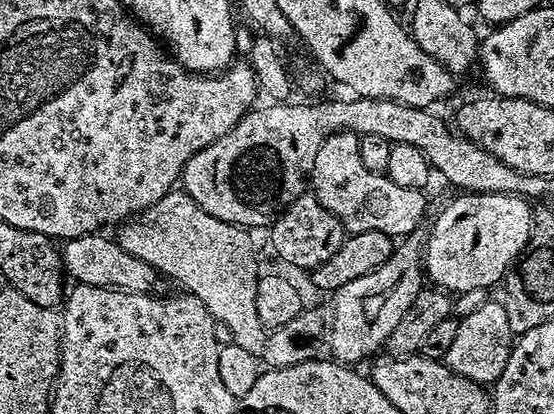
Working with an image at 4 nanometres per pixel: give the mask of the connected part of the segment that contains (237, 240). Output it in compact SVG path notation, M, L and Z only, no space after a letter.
M172 189L164 197L160 197L160 201L147 207L144 218L154 227L137 227L134 221L130 221L122 225L127 227L117 228L119 231L116 240L120 249L152 265L161 276L178 281L185 292L200 300L215 322L223 323L230 329L232 342L236 346L259 356L266 347L268 331L260 325L260 319L256 317L256 285L260 270L258 271L258 263L254 260L254 247L250 244L251 232L247 228L225 223L204 213L204 209L200 209L200 205L196 205L196 201L192 201L192 197L188 197L181 189Z

